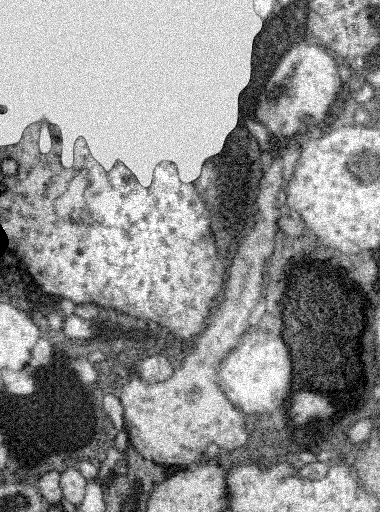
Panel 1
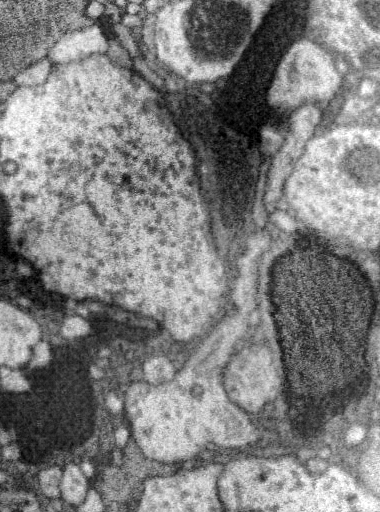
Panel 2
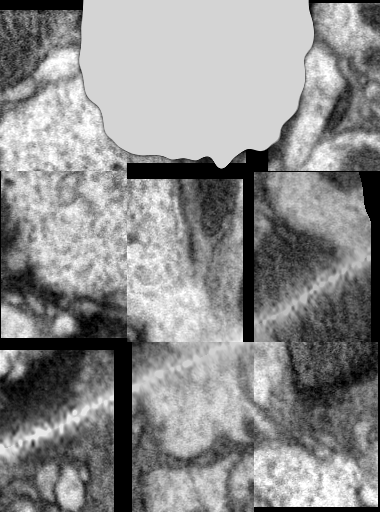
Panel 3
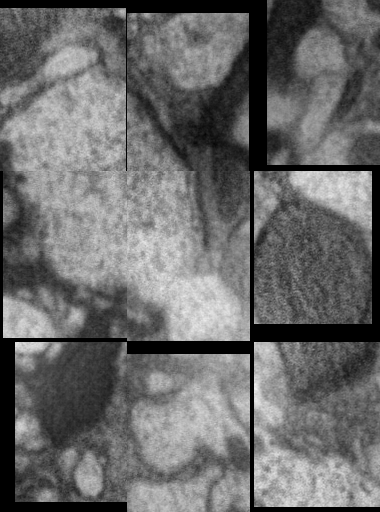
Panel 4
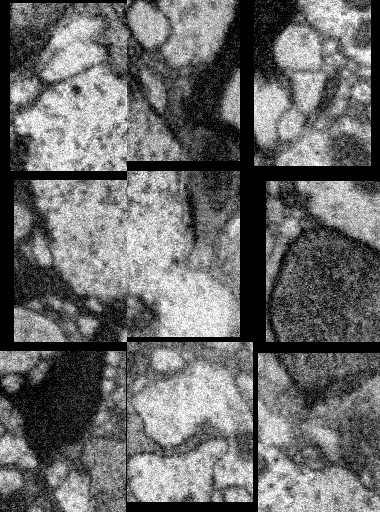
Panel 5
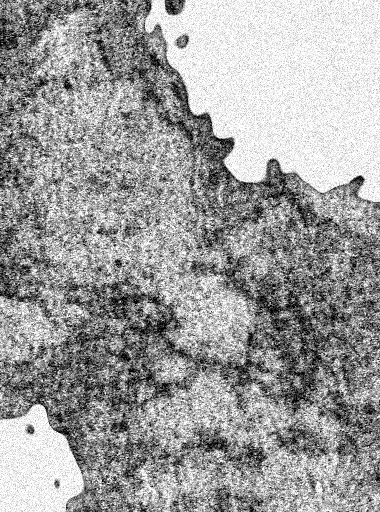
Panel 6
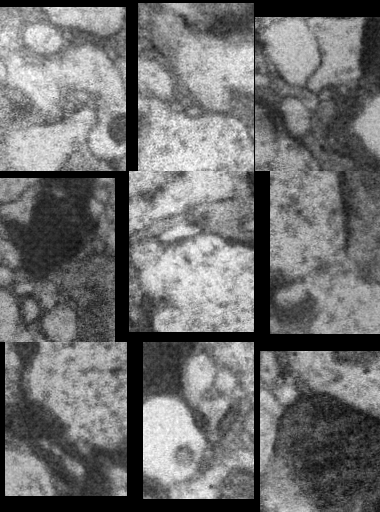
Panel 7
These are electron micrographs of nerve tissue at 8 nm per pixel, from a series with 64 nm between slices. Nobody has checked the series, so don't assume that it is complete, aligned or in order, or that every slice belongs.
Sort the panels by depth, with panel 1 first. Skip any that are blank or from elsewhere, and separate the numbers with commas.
1, 2, 3, 4, 5, 6, 7

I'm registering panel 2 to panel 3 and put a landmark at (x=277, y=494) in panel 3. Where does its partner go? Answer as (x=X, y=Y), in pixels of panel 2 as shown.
(x=270, y=503)

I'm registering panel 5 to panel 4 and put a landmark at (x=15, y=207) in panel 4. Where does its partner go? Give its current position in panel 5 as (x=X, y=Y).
(x=25, y=220)

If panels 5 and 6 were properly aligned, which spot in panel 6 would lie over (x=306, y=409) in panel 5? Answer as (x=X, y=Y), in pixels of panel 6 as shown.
(x=302, y=398)

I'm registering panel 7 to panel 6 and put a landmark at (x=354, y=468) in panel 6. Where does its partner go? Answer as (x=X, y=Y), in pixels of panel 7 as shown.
(x=238, y=130)

